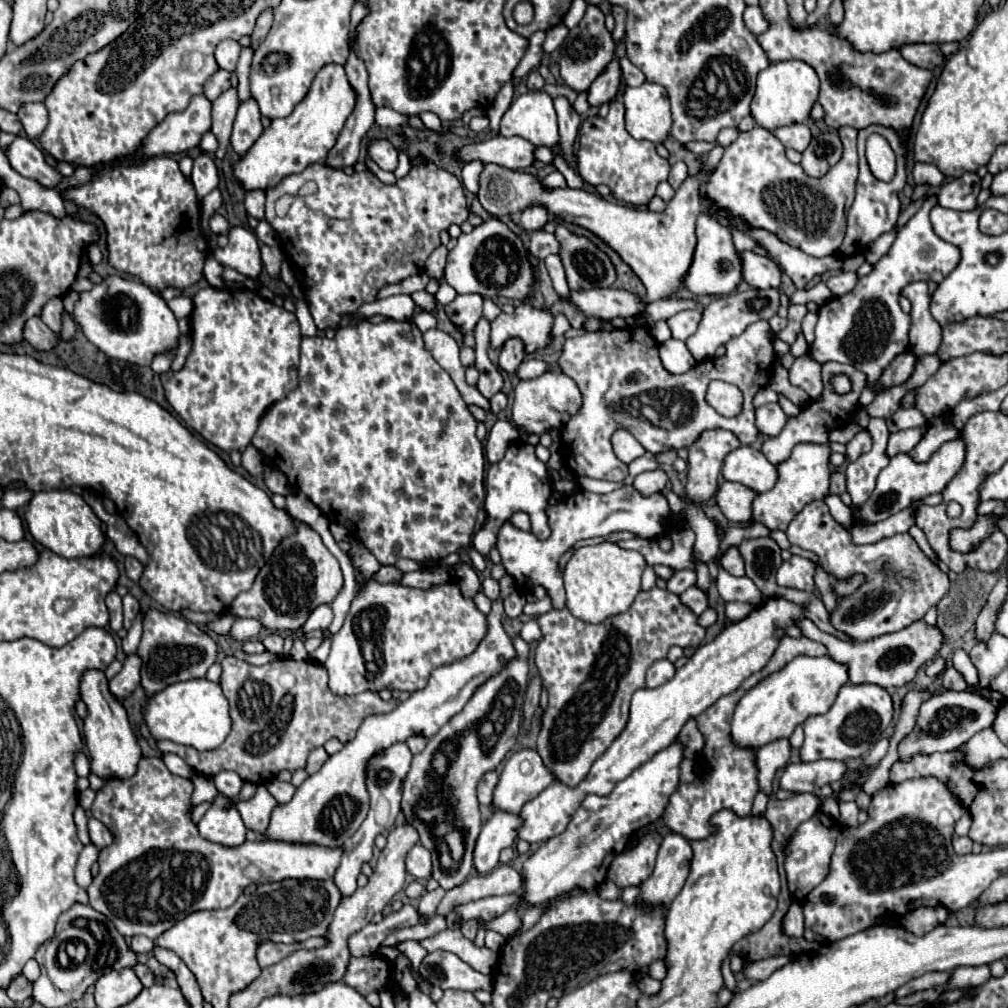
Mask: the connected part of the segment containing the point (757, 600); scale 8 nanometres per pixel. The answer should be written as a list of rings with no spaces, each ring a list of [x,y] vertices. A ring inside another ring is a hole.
[[[719,569],[717,589],[723,601],[741,601],[749,603],[751,607],[759,607],[763,603],[763,593],[749,577],[733,577],[723,569]]]

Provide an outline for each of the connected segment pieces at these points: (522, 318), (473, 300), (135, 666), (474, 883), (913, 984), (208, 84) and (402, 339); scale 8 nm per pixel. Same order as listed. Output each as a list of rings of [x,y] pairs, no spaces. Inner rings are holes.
[[[521,303],[517,305],[513,315],[501,313],[491,323],[491,347],[499,349],[501,343],[509,339],[509,335],[517,335],[525,339],[525,351],[533,353],[549,343],[551,325],[553,317],[547,311],[535,309],[529,303]]]
[[[457,295],[449,305],[445,305],[445,313],[449,321],[459,329],[475,329],[481,319],[483,297],[481,295]]]
[[[137,653],[127,655],[127,659],[123,661],[123,669],[109,681],[111,691],[119,697],[125,699],[127,695],[131,695],[131,691],[141,683],[141,657]]]
[[[499,865],[487,875],[469,877],[465,883],[449,889],[443,897],[443,901],[437,907],[437,913],[447,917],[451,909],[455,909],[455,903],[465,905],[483,897],[491,895],[507,895],[507,893],[519,893],[523,889],[523,877],[519,871],[515,871],[511,865]]]
[[[929,973],[929,975],[921,975],[917,979],[911,979],[909,983],[901,985],[895,991],[895,997],[907,997],[915,991],[923,991],[923,989],[933,989],[939,985],[945,985],[949,981],[949,973]]]
[[[225,69],[215,71],[215,73],[205,81],[203,95],[205,95],[209,101],[215,101],[223,91],[227,91],[227,89],[231,87],[231,85],[229,85],[229,77],[231,77],[231,73],[225,71]]]
[[[385,319],[377,325],[369,321],[361,321],[359,325],[339,327],[333,339],[327,337],[303,337],[301,341],[301,365],[299,365],[299,385],[297,389],[285,397],[283,401],[273,403],[259,421],[259,429],[253,437],[253,445],[279,469],[287,475],[291,487],[303,491],[333,523],[343,525],[349,535],[361,541],[383,565],[393,565],[397,559],[407,557],[413,561],[421,559],[443,559],[471,543],[471,535],[475,529],[477,515],[483,507],[485,485],[483,485],[483,445],[475,435],[477,421],[461,399],[455,383],[449,373],[439,367],[439,363],[425,351],[421,343],[421,331],[413,321],[395,321]]]

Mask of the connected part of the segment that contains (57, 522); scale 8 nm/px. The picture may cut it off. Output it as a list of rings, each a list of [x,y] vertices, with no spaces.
[[[41,491],[37,493],[25,513],[27,527],[37,543],[51,549],[53,553],[73,559],[73,557],[93,557],[101,553],[105,535],[101,531],[101,521],[93,509],[83,501],[83,497],[71,491]]]

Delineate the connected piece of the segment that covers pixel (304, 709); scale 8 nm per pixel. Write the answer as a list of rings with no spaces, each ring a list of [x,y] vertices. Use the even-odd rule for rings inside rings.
[[[227,655],[221,661],[221,689],[223,695],[229,701],[229,715],[233,721],[231,733],[229,737],[221,743],[221,747],[213,749],[213,751],[197,751],[193,747],[187,745],[179,745],[173,741],[157,741],[161,753],[175,753],[179,755],[189,767],[193,767],[197,773],[205,773],[205,775],[217,775],[223,769],[235,771],[243,781],[249,783],[257,783],[257,785],[265,785],[269,783],[269,779],[275,779],[275,775],[283,769],[287,771],[295,771],[295,769],[303,769],[307,755],[315,749],[321,747],[325,741],[329,741],[331,737],[337,737],[341,743],[349,743],[357,729],[361,727],[363,719],[369,715],[381,715],[381,713],[391,713],[397,707],[397,701],[383,701],[377,693],[373,691],[363,691],[357,693],[353,697],[339,697],[333,695],[329,691],[327,685],[327,671],[323,665],[311,663],[311,661],[295,661],[291,657],[285,659],[275,659],[263,667],[255,667],[249,665],[243,659],[237,659],[233,655]]]

